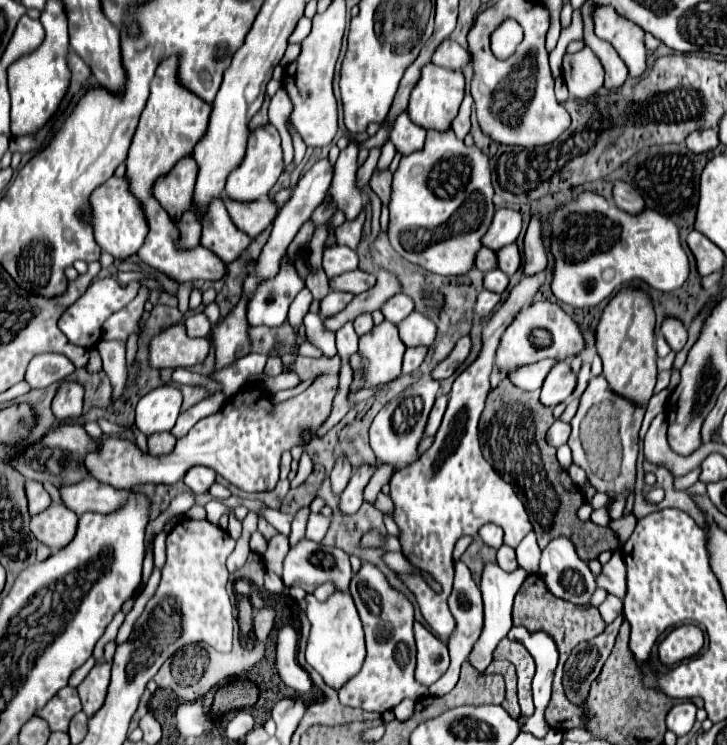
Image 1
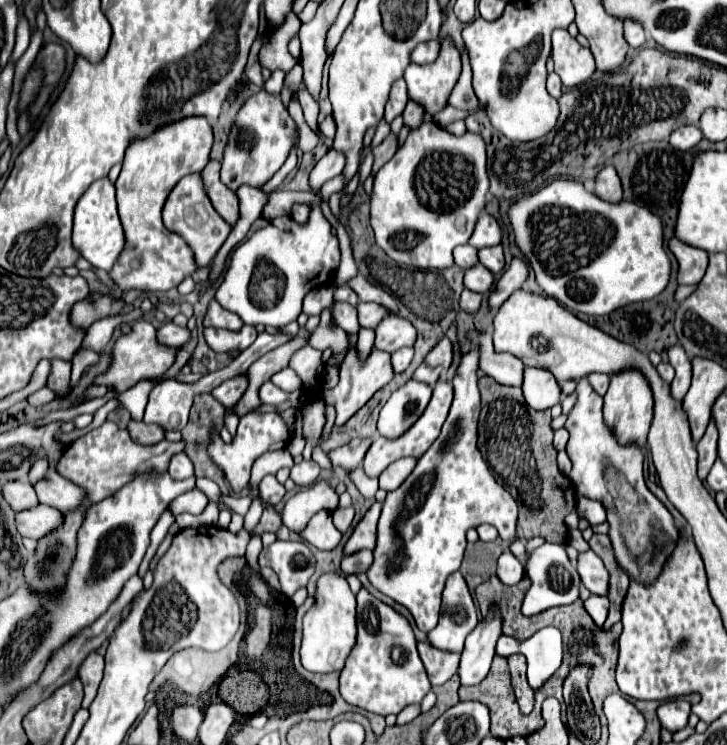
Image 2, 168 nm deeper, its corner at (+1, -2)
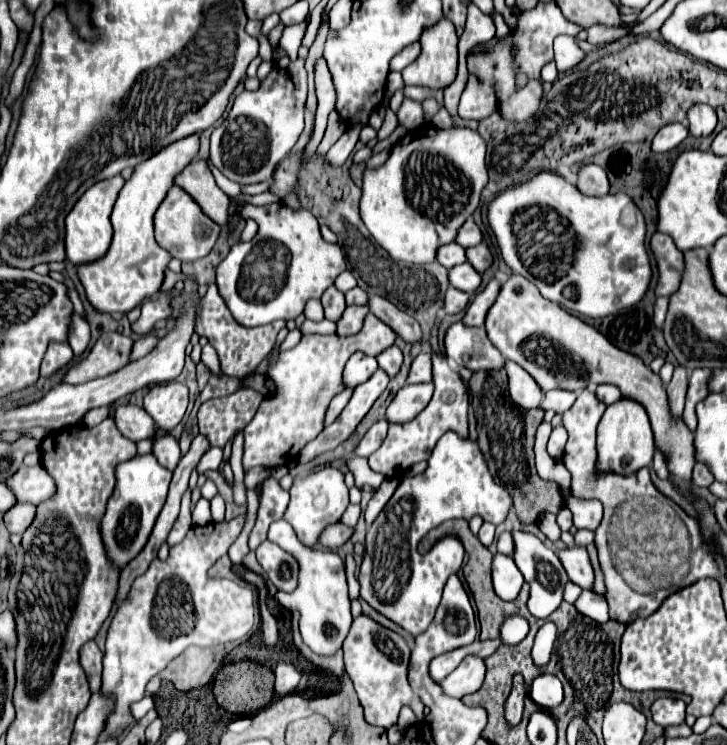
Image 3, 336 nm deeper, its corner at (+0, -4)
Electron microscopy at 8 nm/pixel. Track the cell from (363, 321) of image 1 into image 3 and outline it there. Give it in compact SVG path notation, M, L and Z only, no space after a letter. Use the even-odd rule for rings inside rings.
M328 287L328 291L324 291L322 295L322 305L324 305L324 313L326 319L330 321L340 321L344 309L346 309L346 301L344 301L344 293L340 293L336 287Z

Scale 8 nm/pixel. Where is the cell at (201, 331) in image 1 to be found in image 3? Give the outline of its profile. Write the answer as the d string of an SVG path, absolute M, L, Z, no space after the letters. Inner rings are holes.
M148 333L146 337L138 337L136 343L134 343L130 359L134 361L134 359L140 359L140 357L148 355L152 351L152 347L156 347L156 341L160 341L160 337L156 333Z

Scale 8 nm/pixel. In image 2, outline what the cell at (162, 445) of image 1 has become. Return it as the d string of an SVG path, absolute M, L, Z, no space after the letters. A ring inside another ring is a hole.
M131 419L127 423L127 431L129 431L131 439L141 445L155 445L155 443L163 441L163 429L159 425L147 425L143 421Z

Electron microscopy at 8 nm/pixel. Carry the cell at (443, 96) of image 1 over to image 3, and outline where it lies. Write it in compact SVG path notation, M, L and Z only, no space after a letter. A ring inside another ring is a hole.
M440 19L420 37L420 57L402 71L406 85L422 85L432 91L448 87L458 71L458 35L448 19Z

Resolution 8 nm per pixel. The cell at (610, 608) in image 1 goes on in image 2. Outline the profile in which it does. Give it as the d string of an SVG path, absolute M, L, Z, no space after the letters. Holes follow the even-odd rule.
M591 595L587 601L583 601L587 613L593 617L593 621L603 627L605 619L607 619L607 609L609 609L609 599L607 597L599 597L599 595Z

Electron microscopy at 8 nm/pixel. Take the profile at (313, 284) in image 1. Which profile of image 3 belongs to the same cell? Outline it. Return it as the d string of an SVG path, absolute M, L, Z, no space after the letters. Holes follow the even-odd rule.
M170 381L160 383L148 391L144 397L144 409L150 417L154 417L156 425L164 431L172 431L184 417L188 407L188 387Z

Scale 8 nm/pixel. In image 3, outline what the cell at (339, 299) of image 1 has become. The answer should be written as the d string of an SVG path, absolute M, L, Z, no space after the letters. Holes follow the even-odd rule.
M354 287L346 293L346 303L348 305L366 305L366 301L368 301L368 295L360 287Z

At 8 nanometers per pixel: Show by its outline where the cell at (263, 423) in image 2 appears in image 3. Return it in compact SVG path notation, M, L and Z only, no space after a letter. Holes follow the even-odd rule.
M368 313L362 331L356 335L304 335L296 347L284 351L268 369L268 375L278 387L276 395L264 399L254 419L244 427L244 471L250 471L256 465L268 469L288 465L300 453L300 449L322 431L322 421L330 399L344 389L342 369L350 355L356 351L380 355L392 347L396 339L398 335L386 323Z

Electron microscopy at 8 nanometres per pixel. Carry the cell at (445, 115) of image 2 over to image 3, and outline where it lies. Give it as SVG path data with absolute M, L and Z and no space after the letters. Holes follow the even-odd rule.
M470 75L468 85L460 97L458 115L462 119L484 119L492 115L498 109L498 101L494 95L494 87L488 83L478 81L474 75Z

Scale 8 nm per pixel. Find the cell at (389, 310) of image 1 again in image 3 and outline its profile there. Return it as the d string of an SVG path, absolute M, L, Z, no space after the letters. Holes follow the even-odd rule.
M362 305L362 307L348 307L344 311L344 317L338 321L338 335L344 337L344 335L354 335L356 331L360 331L360 327L364 325L364 315L368 315L368 307Z

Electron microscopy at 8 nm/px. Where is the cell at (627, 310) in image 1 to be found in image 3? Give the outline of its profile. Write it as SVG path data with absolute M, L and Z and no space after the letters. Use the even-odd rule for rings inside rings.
M622 397L620 401L606 407L598 425L598 467L602 471L612 471L620 475L632 475L638 469L652 463L654 439L650 429L650 419L634 399Z

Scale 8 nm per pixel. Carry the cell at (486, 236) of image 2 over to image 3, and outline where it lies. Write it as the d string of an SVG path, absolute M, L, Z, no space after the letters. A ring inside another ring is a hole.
M470 217L470 219L462 225L462 229L458 231L456 243L458 243L458 245L462 245L464 249L468 249L468 247L472 247L472 245L480 245L480 243L482 243L482 231L480 231L480 227L474 223L474 219L472 219L472 217Z

